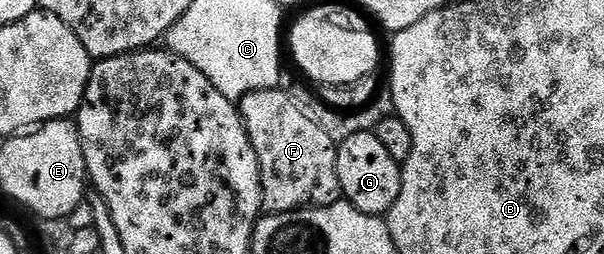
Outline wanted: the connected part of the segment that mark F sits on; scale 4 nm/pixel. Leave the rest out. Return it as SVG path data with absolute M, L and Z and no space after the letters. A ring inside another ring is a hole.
M278 87L275 89L264 89L263 91L251 91L242 97L239 102L239 112L245 121L245 130L251 139L251 147L255 147L255 155L259 159L259 171L261 172L261 186L263 187L263 203L262 210L265 213L290 213L296 209L304 209L311 205L333 205L335 202L342 200L343 194L341 184L339 183L339 175L337 174L337 146L338 142L331 139L331 135L327 135L327 131L323 131L323 127L319 127L319 123L314 117L310 117L303 107L299 107L299 103L295 103L295 99L291 99L291 95L284 89Z

